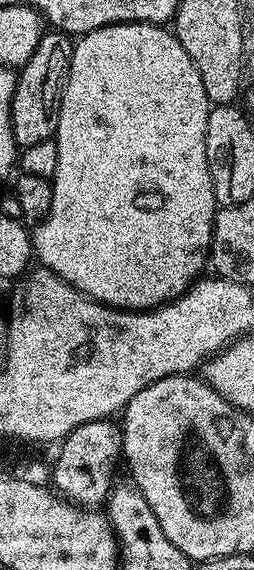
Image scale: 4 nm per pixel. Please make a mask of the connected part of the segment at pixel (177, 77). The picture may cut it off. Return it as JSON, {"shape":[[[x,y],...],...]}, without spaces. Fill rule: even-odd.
{"shape":[[[107,24],[104,28],[79,37],[72,50],[72,61],[68,67],[68,79],[64,81],[64,91],[60,93],[60,113],[54,137],[58,146],[58,168],[54,170],[50,181],[50,210],[30,232],[35,259],[70,287],[77,288],[82,295],[89,296],[100,304],[107,304],[110,308],[158,308],[192,287],[203,273],[200,271],[206,268],[212,247],[212,227],[218,211],[210,178],[210,166],[206,158],[206,122],[209,111],[210,101],[198,70],[190,54],[186,54],[178,38],[167,27],[158,24]]]}

